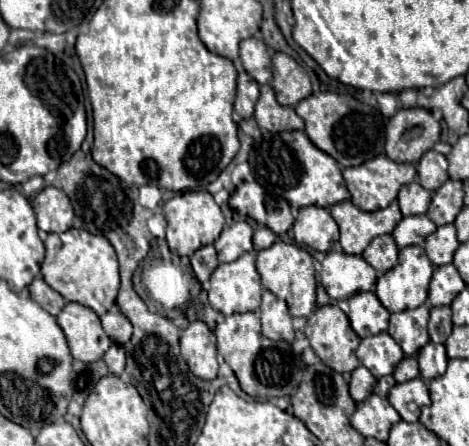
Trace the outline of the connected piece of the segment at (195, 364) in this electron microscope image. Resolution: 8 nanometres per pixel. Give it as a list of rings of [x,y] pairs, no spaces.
[[[200,320],[190,322],[182,330],[180,350],[182,350],[182,358],[198,378],[202,380],[216,378],[216,372],[218,372],[216,342],[214,342],[212,330],[204,322]]]

